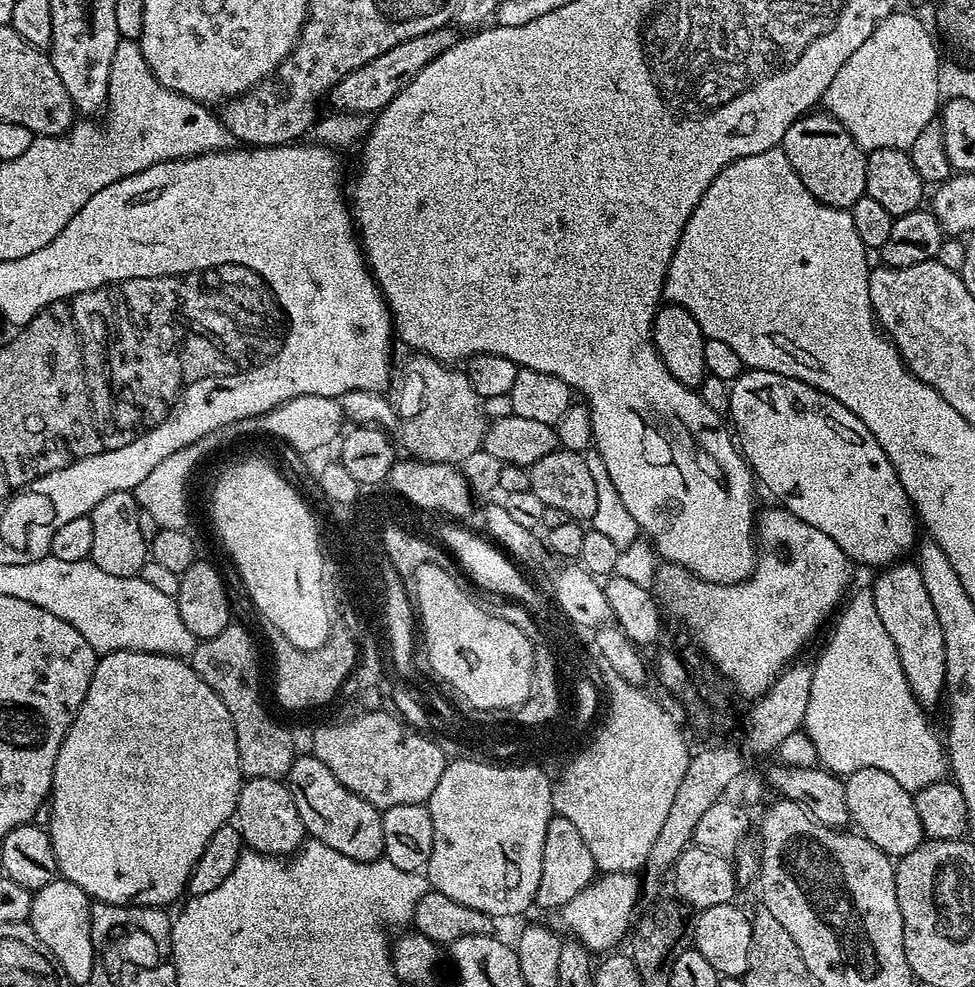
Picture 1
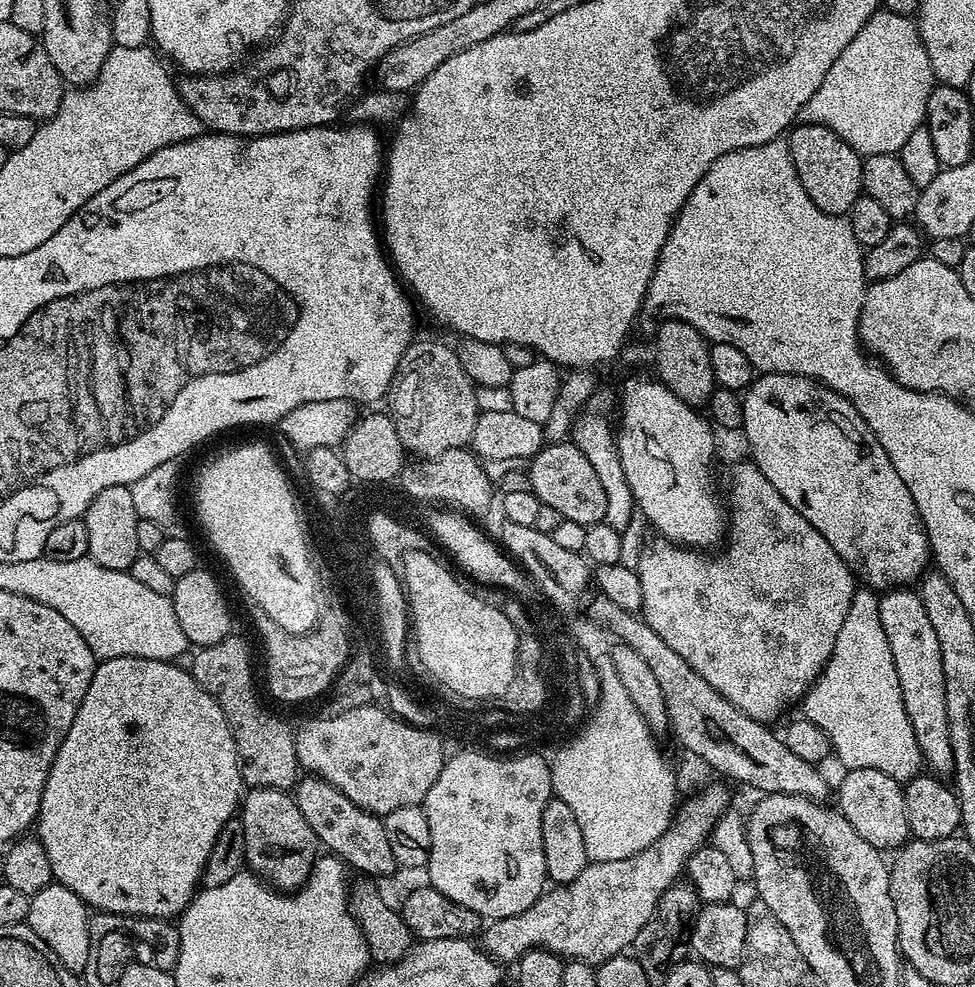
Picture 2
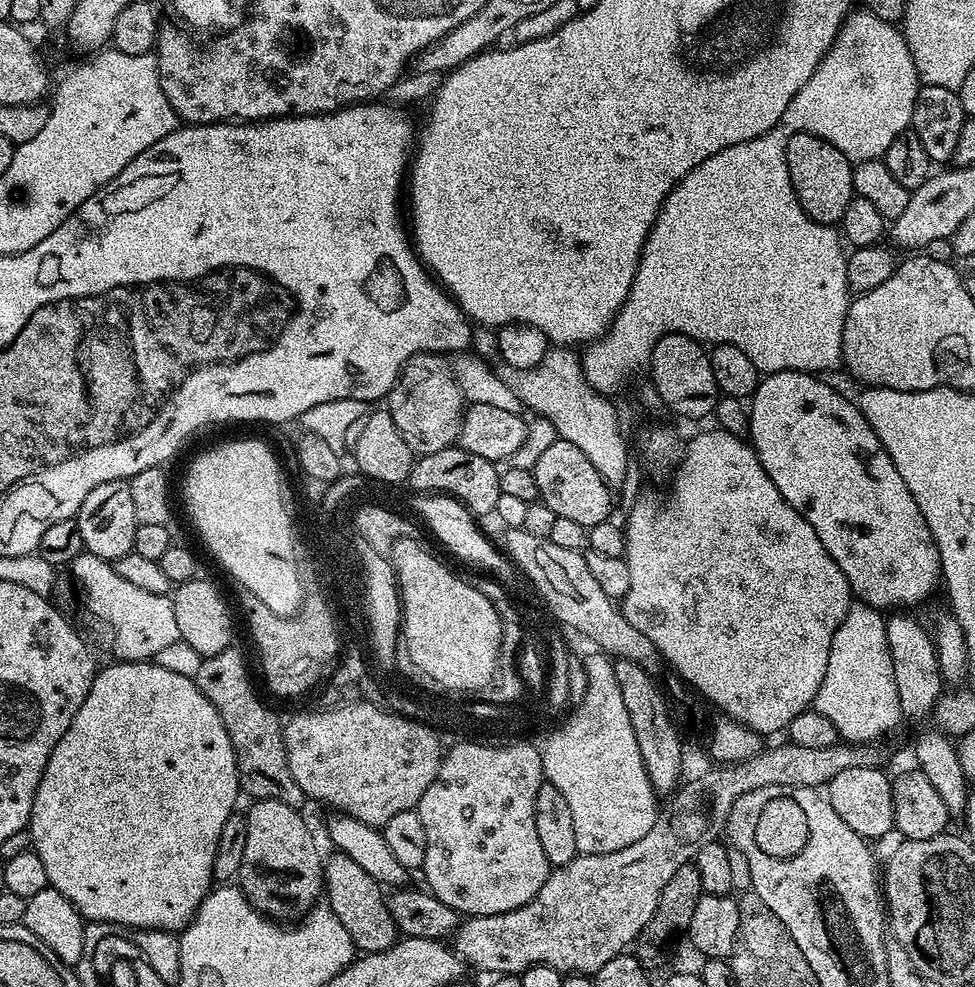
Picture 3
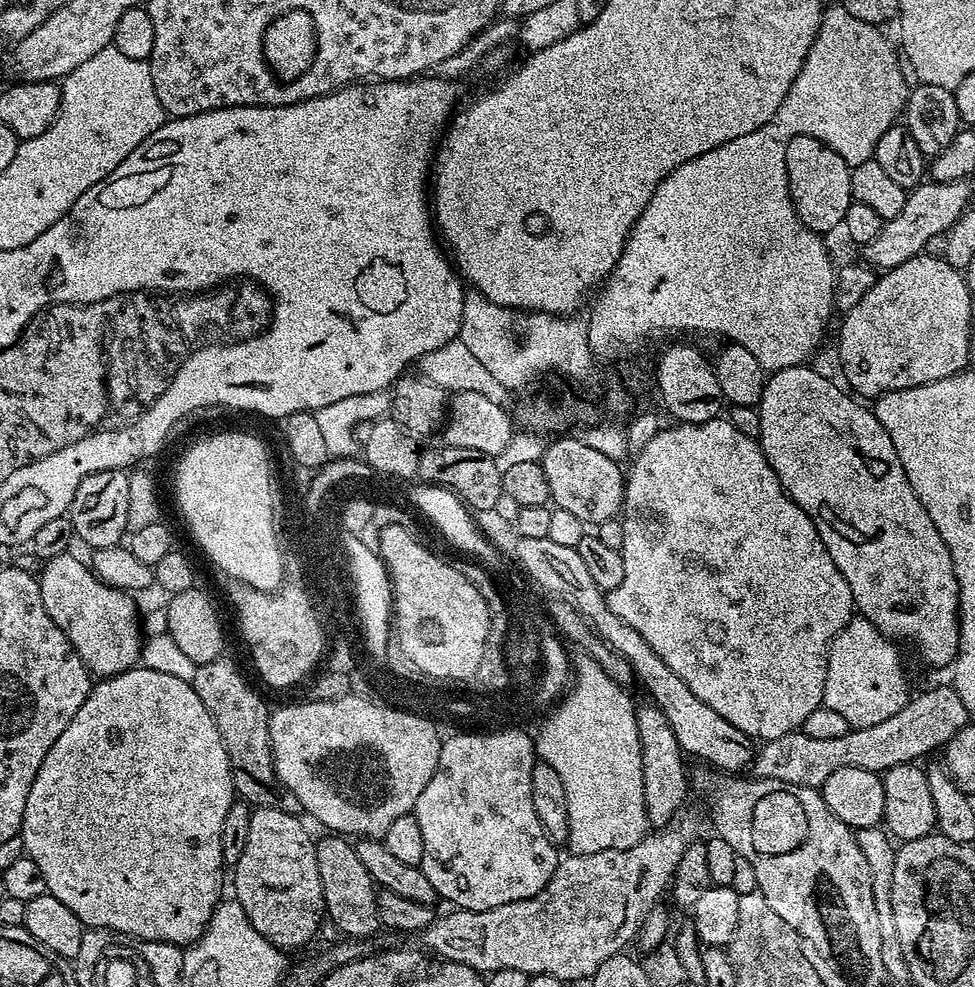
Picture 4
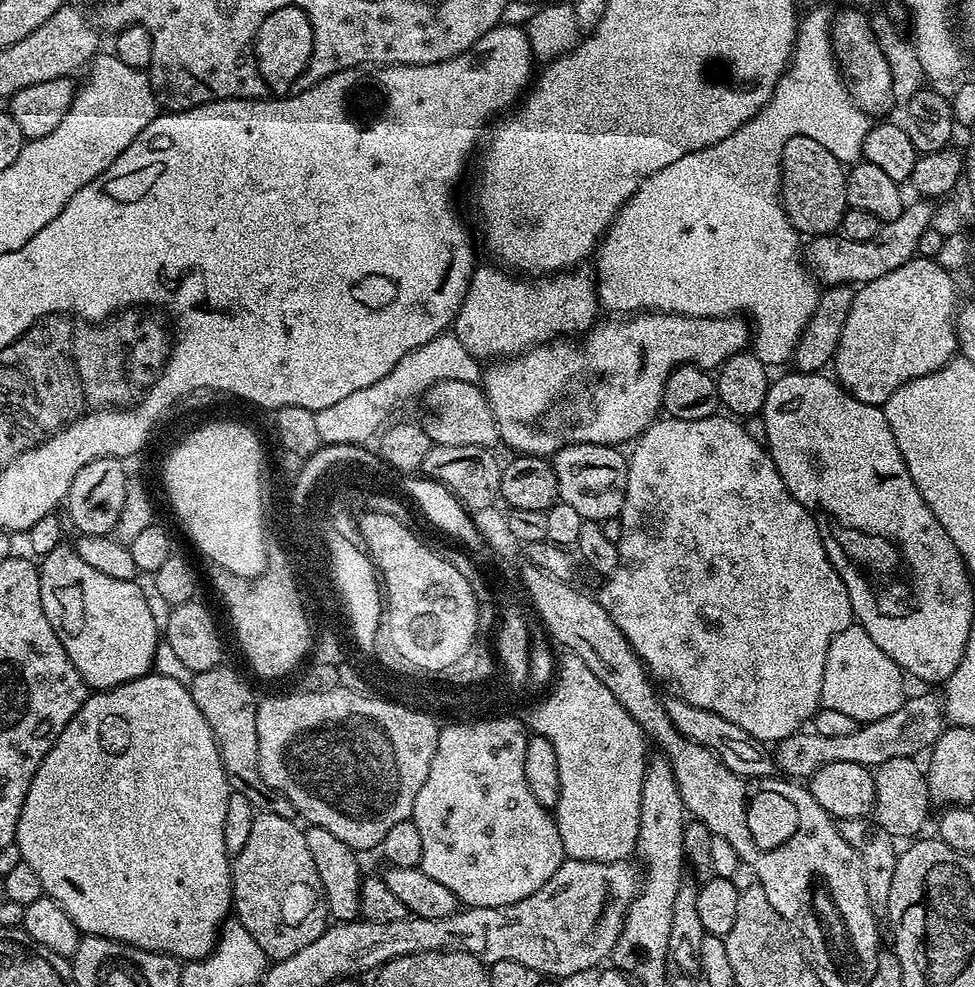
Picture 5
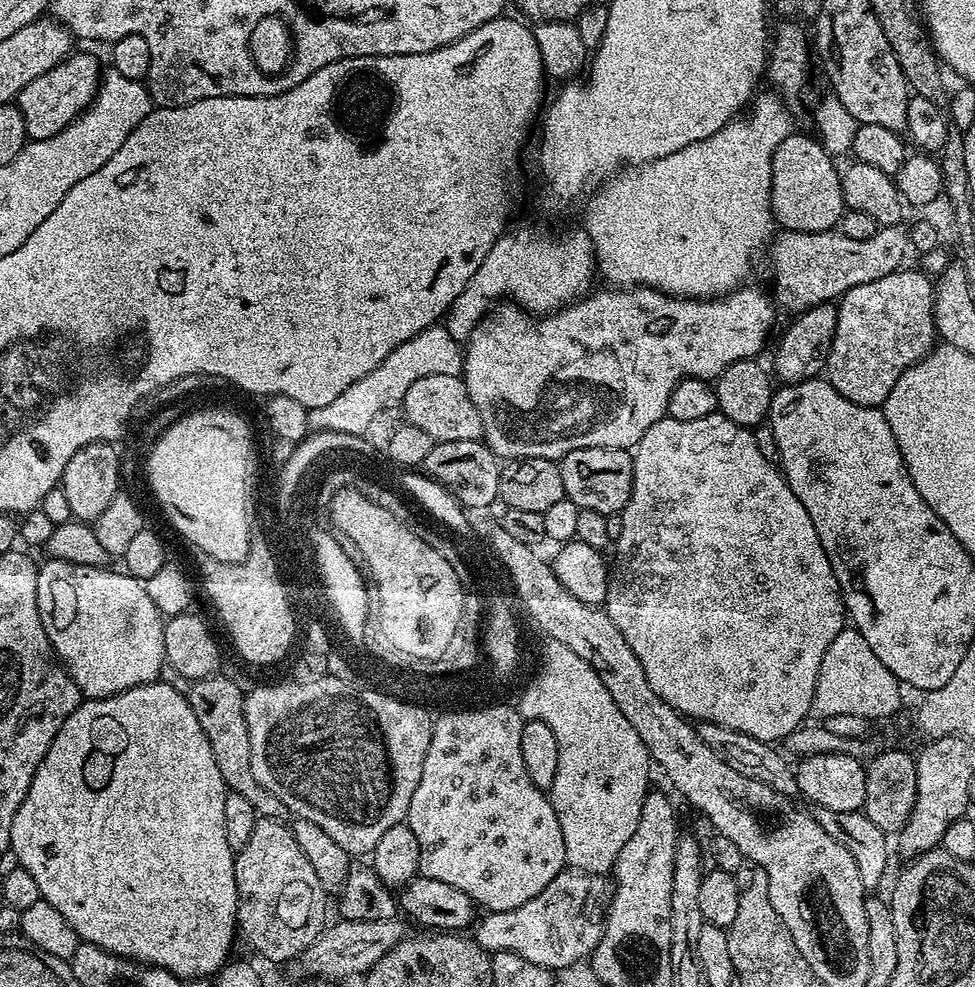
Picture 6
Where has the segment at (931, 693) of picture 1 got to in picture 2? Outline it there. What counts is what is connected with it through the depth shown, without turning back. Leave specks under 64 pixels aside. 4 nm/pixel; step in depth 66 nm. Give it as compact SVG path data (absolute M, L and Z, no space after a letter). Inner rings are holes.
M897 586L885 591L879 597L879 602L878 614L882 622L882 630L886 630L886 642L890 642L890 654L894 657L894 670L898 670L900 697L912 723L914 738L918 738L923 763L927 767L929 764L933 768L929 768L933 773L951 773L954 766L954 750L950 746L948 719L946 718L946 678L942 671L942 650L938 646L938 637L936 637L934 626L926 615L926 606L922 602L919 591L908 586Z

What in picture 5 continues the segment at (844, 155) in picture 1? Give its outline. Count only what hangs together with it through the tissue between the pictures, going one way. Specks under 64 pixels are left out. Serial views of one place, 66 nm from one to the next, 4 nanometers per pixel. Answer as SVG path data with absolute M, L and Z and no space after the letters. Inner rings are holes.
M799 136L790 138L782 150L780 199L797 232L808 238L835 233L848 208L846 168L828 146L825 141Z

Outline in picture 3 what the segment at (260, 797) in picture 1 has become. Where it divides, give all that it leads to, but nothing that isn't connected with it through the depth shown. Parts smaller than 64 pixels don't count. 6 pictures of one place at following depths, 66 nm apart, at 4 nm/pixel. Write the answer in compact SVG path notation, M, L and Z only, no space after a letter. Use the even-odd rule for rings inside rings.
M258 800L246 812L246 855L238 887L244 897L266 916L292 922L311 910L322 896L324 866L316 853L312 832L301 813L281 800Z

